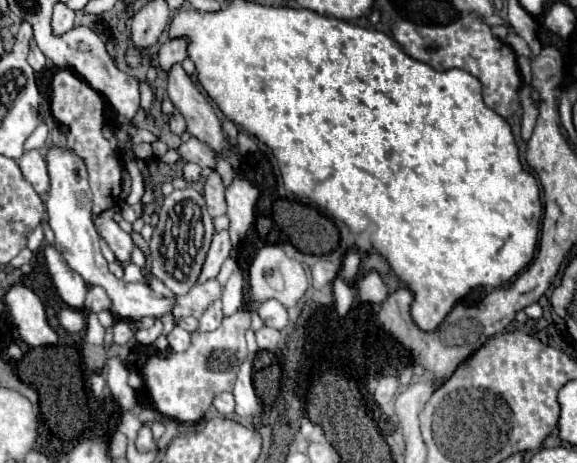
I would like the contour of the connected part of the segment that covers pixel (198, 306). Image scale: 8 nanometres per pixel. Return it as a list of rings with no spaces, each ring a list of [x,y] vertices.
[[[210,279],[200,285],[194,285],[194,289],[190,289],[190,293],[186,297],[176,299],[176,305],[172,311],[176,324],[179,323],[181,317],[186,317],[186,315],[200,317],[206,311],[206,307],[220,295],[222,295],[222,287],[220,287],[218,279]]]

